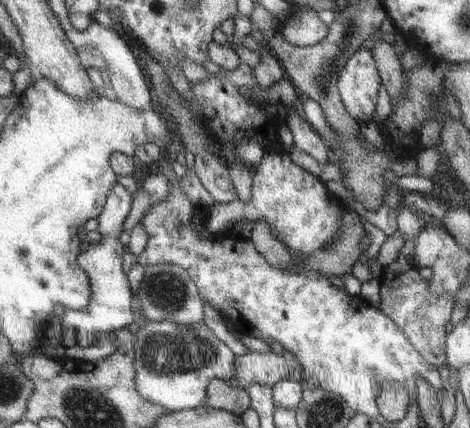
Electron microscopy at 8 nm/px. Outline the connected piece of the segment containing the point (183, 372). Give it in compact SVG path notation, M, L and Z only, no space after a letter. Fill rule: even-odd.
M147 320L136 333L134 346L137 391L145 401L163 405L171 412L205 405L207 384L213 378L236 377L236 355L203 322L183 328L169 321Z

